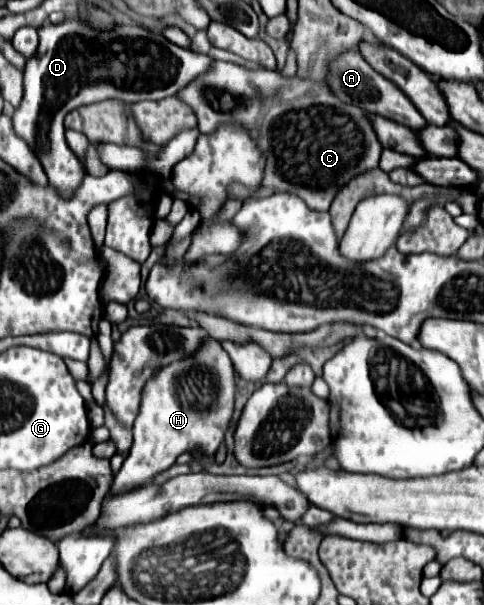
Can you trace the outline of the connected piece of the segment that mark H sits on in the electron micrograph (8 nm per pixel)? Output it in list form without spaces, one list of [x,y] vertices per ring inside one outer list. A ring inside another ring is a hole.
[[[207,338],[201,346],[201,350],[195,352],[195,356],[173,362],[165,368],[161,368],[145,386],[141,410],[133,424],[133,446],[121,466],[121,470],[115,474],[113,486],[109,496],[123,494],[135,488],[141,488],[145,484],[151,484],[157,474],[167,470],[175,464],[175,458],[183,452],[189,452],[193,448],[201,448],[203,454],[213,456],[223,442],[223,432],[227,428],[227,422],[233,414],[233,400],[235,400],[235,370],[231,366],[231,360],[227,352],[221,348],[221,344],[213,338]]]

